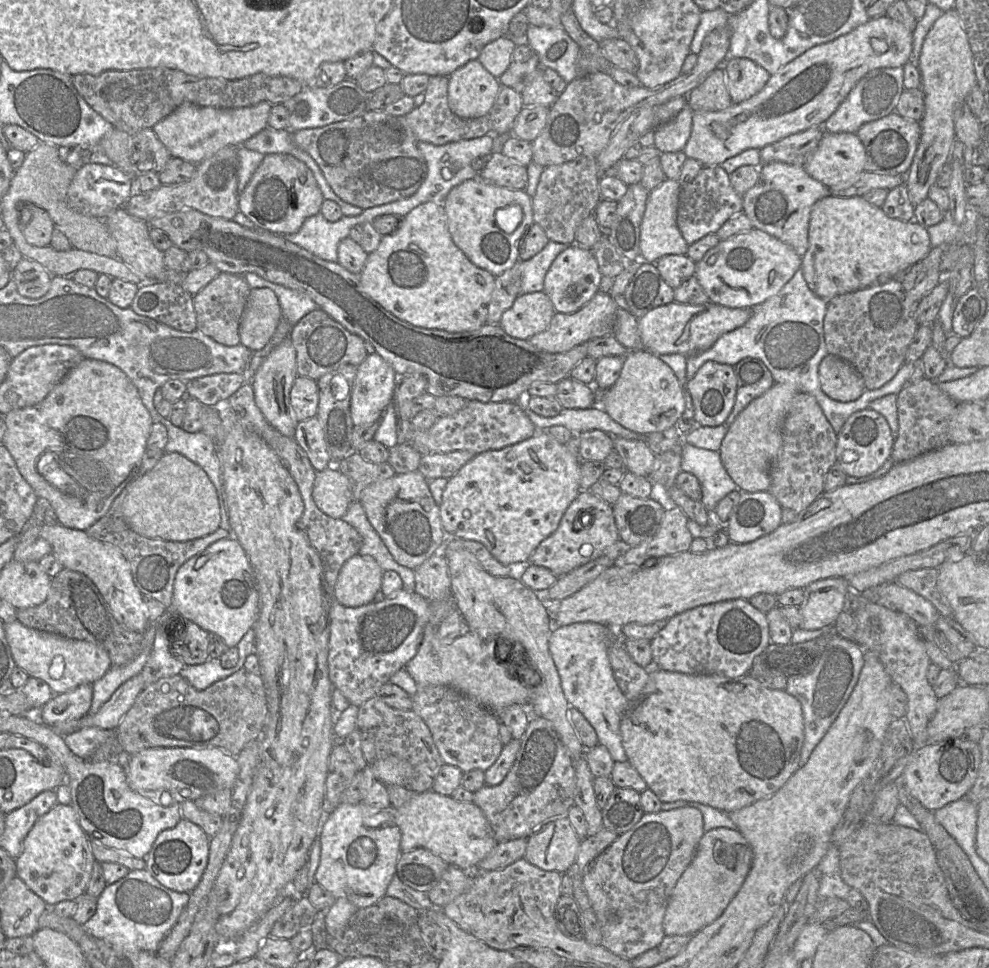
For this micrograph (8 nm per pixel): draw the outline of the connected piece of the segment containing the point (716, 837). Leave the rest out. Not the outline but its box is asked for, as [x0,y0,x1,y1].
[663,827,753,936]

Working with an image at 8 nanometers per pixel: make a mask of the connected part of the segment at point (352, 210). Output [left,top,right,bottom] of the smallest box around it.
[242,127,363,217]

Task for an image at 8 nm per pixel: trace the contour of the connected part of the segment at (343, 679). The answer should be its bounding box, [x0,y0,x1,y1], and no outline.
[328,589,431,707]

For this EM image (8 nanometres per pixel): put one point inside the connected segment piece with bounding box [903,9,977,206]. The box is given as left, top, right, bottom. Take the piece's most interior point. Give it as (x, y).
(947, 75)

